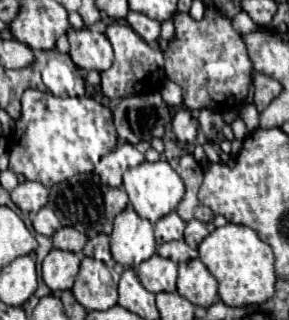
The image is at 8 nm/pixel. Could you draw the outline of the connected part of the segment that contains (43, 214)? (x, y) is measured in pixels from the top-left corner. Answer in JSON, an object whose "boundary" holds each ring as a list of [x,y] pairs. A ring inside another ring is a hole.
{"boundary":[[[42,207],[36,215],[32,215],[32,225],[34,225],[34,231],[40,233],[40,235],[54,235],[62,225],[58,221],[58,217],[54,215],[54,211],[50,207]]]}

